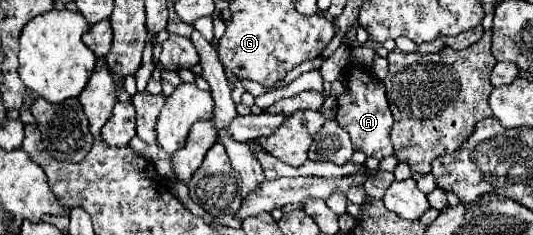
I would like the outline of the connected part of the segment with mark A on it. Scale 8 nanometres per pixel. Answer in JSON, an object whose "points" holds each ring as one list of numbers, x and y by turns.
{"points":[[353,67,347,73,347,89,343,95,337,97,335,121,351,135,353,147,357,151,363,151,367,157,383,159,387,155,393,155,393,145,391,145,393,115,391,115,391,109,385,97,383,81,379,81,369,69]]}

